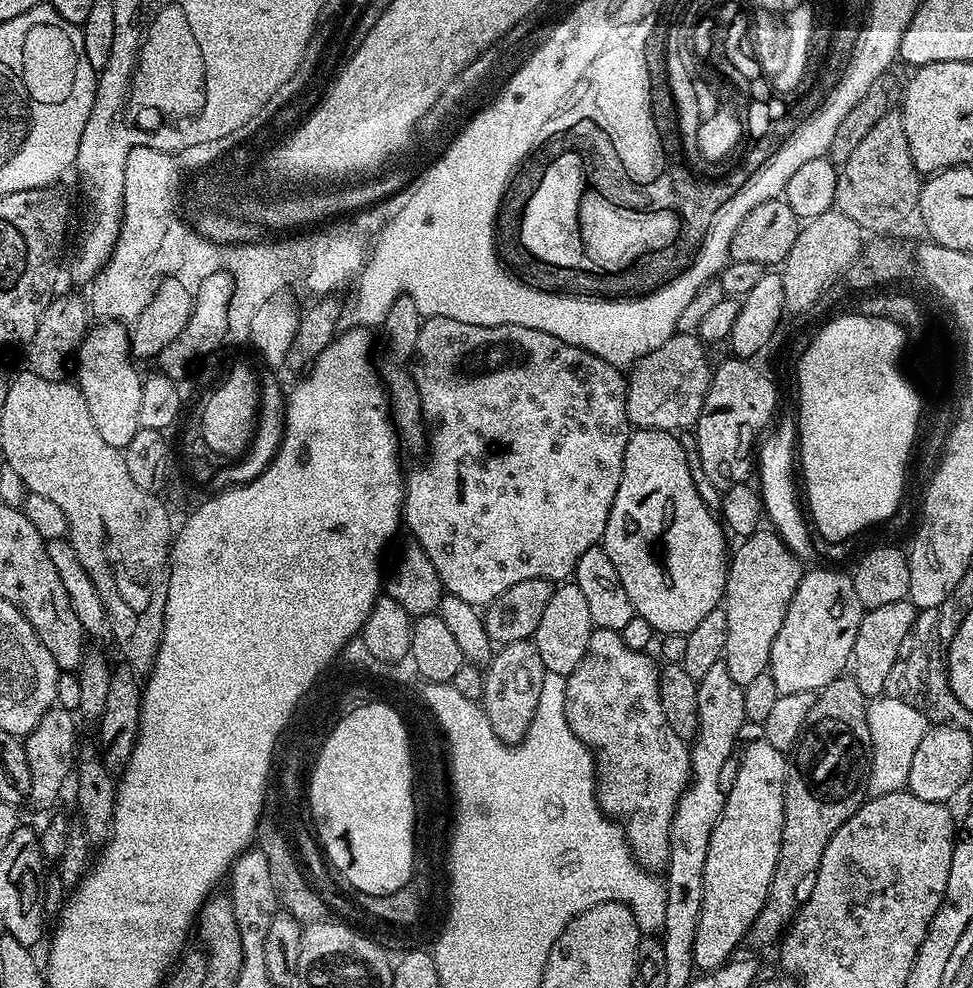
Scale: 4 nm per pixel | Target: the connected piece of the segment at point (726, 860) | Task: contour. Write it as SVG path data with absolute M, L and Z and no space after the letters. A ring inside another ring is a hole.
M745 723L740 740L752 740L739 753L740 769L727 789L724 809L710 834L704 867L702 914L694 938L697 969L720 968L733 959L736 947L745 943L754 918L768 897L784 825L784 784L788 781L789 761L764 740L763 724Z

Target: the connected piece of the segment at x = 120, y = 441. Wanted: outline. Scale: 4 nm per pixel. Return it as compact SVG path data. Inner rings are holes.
M120 326L100 327L104 328L94 329L95 327L93 327L79 341L78 357L80 356L80 361L77 364L75 361L74 364L74 376L76 372L74 380L81 394L86 398L86 406L90 406L90 418L94 418L94 426L98 430L98 434L102 434L102 438L106 442L110 442L110 446L123 450L130 442L130 438L134 438L134 434L138 434L141 427L138 409L142 407L144 381L141 373L136 373L135 366L137 367L137 365L133 363L126 351L125 329L123 332L120 329L123 327Z

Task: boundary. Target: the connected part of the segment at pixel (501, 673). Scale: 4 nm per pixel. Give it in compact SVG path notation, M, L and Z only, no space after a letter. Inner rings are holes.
M523 640L503 645L494 655L485 671L483 698L480 701L494 734L501 743L517 745L531 732L542 682L547 676L535 641Z

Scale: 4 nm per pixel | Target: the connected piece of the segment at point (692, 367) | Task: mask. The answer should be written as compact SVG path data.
M674 334L664 340L662 346L650 350L644 357L637 360L627 377L628 393L626 394L626 410L628 423L636 428L662 430L673 434L682 428L692 428L696 420L704 415L704 399L712 381L713 365L708 365L708 356L704 353L705 345L699 335Z

